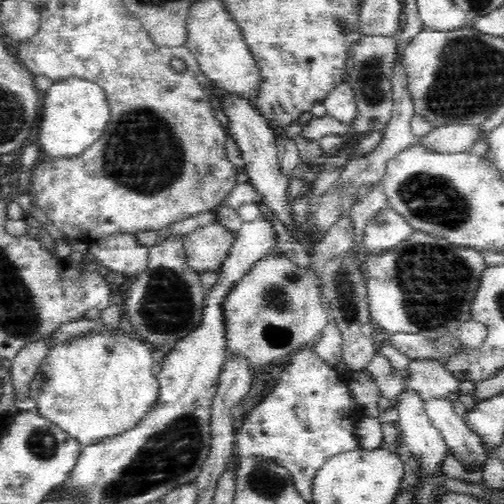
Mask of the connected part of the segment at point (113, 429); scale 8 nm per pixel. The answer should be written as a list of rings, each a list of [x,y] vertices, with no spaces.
[[[92,332],[56,346],[40,364],[45,382],[36,396],[36,412],[76,439],[82,447],[96,445],[138,429],[141,419],[156,406],[157,396],[160,395],[160,382],[156,380],[156,363],[152,359],[152,352],[150,346],[140,339],[113,332]]]

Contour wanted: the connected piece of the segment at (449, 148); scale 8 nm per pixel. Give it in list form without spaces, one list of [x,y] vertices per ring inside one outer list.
[[[450,124],[434,127],[432,132],[422,140],[424,147],[428,147],[442,154],[456,154],[469,152],[478,142],[486,137],[482,125],[479,124]]]

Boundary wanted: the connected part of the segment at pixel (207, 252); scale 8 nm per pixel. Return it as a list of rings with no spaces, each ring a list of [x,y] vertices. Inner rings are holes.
[[[219,222],[192,232],[183,240],[188,264],[199,273],[218,270],[229,255],[236,237],[237,234],[226,231]]]

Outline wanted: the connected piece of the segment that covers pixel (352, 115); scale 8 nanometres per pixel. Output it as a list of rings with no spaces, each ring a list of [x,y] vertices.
[[[343,82],[334,88],[324,100],[324,105],[328,115],[337,118],[338,121],[349,127],[353,122],[356,122],[356,96],[347,82]]]

